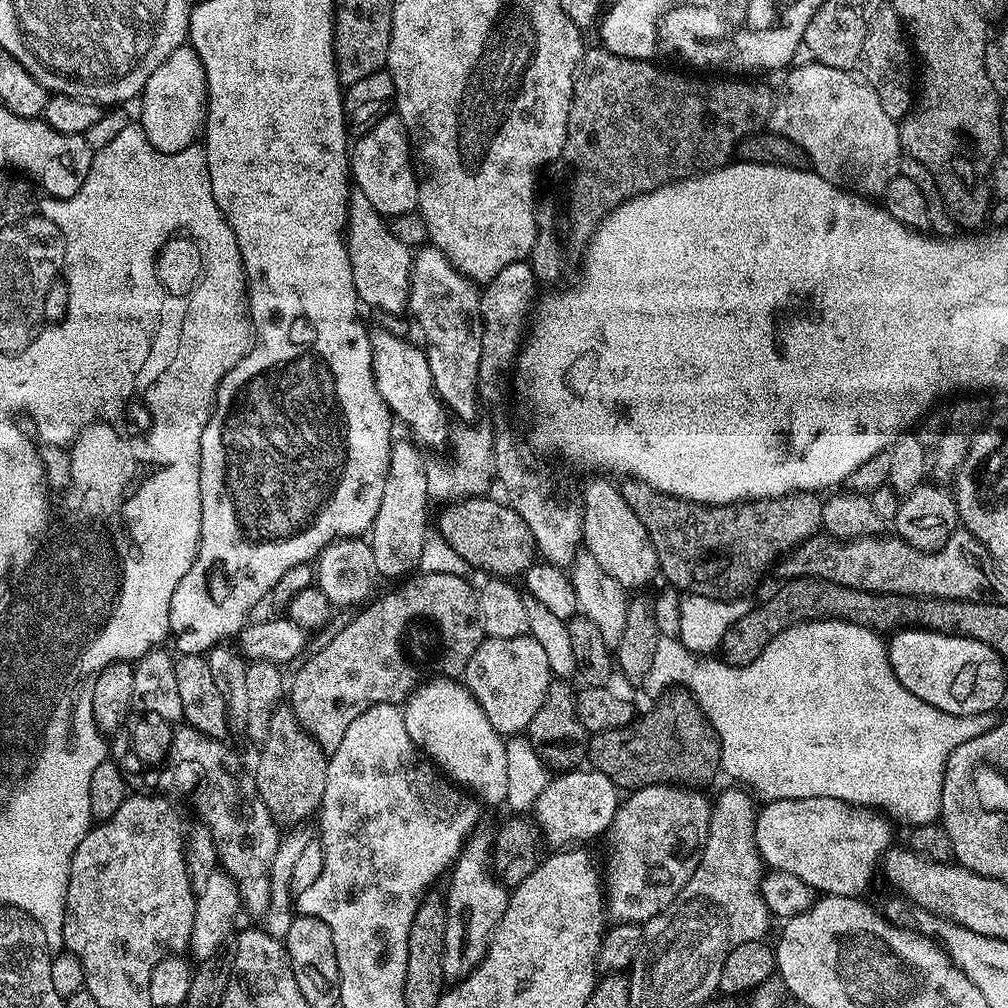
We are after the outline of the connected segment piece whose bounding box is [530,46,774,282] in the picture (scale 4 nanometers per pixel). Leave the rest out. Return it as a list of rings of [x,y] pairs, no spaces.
[[[603,46],[589,47],[576,68],[576,77],[572,83],[572,105],[568,111],[568,133],[564,149],[560,155],[556,168],[556,192],[548,196],[548,201],[539,205],[536,213],[536,244],[532,247],[530,263],[536,271],[537,281],[556,280],[563,272],[568,272],[576,263],[581,263],[582,249],[591,241],[593,232],[599,228],[600,223],[608,217],[625,200],[633,200],[644,192],[653,192],[664,184],[673,184],[675,180],[684,180],[688,176],[700,176],[704,172],[712,172],[715,168],[723,168],[737,155],[740,143],[748,136],[765,131],[766,125],[772,118],[774,92],[764,84],[755,84],[752,78],[716,78],[720,80],[695,80],[694,77],[684,77],[680,72],[667,72],[659,68],[659,63],[651,60],[635,60],[626,58],[608,51]]]

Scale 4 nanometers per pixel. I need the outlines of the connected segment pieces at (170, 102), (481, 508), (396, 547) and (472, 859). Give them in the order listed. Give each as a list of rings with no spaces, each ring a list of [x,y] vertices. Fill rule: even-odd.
[[[181,46],[150,74],[143,92],[138,97],[140,104],[140,129],[160,152],[177,152],[197,143],[208,118],[208,83],[202,62],[191,46]]]
[[[484,496],[459,500],[445,503],[448,505],[440,512],[438,536],[450,545],[458,558],[468,563],[469,569],[488,572],[484,574],[492,578],[516,578],[534,563],[538,556],[536,543],[526,522],[522,522],[512,507]]]
[[[406,438],[405,440],[395,439],[392,443],[386,483],[368,540],[374,554],[376,573],[381,577],[386,576],[396,580],[415,571],[419,567],[422,546],[428,539],[426,504],[430,502],[429,469],[419,451],[421,452],[421,449]]]
[[[473,831],[468,837],[450,869],[452,881],[446,891],[446,942],[442,954],[442,970],[448,982],[463,980],[479,966],[488,949],[488,939],[508,905],[509,889],[494,871],[493,833],[480,831]]]

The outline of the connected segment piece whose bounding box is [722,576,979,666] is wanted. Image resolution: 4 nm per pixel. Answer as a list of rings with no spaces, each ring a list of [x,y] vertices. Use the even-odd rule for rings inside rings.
[[[805,576],[802,580],[789,580],[779,586],[781,588],[761,608],[760,605],[753,607],[752,612],[726,631],[722,645],[724,663],[737,666],[753,664],[762,654],[762,650],[766,650],[768,643],[778,634],[782,634],[782,630],[786,630],[791,624],[805,624],[808,620],[848,620],[851,624],[870,628],[881,634],[903,630],[909,626],[962,636],[968,636],[976,630],[976,620],[970,618],[972,610],[979,606],[978,602],[854,590],[853,587],[839,586],[834,582],[815,580],[813,576]]]

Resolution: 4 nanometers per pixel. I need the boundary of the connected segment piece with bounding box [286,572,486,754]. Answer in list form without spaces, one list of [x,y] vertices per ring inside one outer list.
[[[420,572],[419,574],[413,575],[411,578],[397,583],[396,585],[398,586],[393,590],[393,592],[388,592],[385,596],[380,597],[377,595],[371,603],[367,606],[361,607],[359,611],[357,611],[361,612],[358,613],[357,616],[345,626],[345,628],[338,629],[337,632],[334,633],[333,636],[330,637],[312,657],[309,655],[307,659],[303,661],[305,664],[297,670],[296,677],[294,677],[293,680],[291,677],[290,691],[287,693],[286,700],[294,710],[298,720],[302,722],[302,726],[314,738],[314,742],[318,742],[318,746],[322,746],[324,752],[330,754],[334,750],[338,750],[342,738],[346,735],[346,729],[350,727],[350,722],[354,722],[354,718],[358,718],[358,714],[370,710],[370,706],[378,706],[379,704],[403,705],[405,701],[407,701],[408,697],[420,687],[425,678],[431,677],[433,674],[440,678],[456,678],[464,673],[466,666],[470,662],[470,658],[474,654],[474,650],[478,650],[478,646],[486,639],[484,635],[484,627],[482,626],[480,615],[478,614],[478,592],[474,587],[474,584],[472,588],[470,581],[471,579],[462,576],[455,576],[454,574]]]

